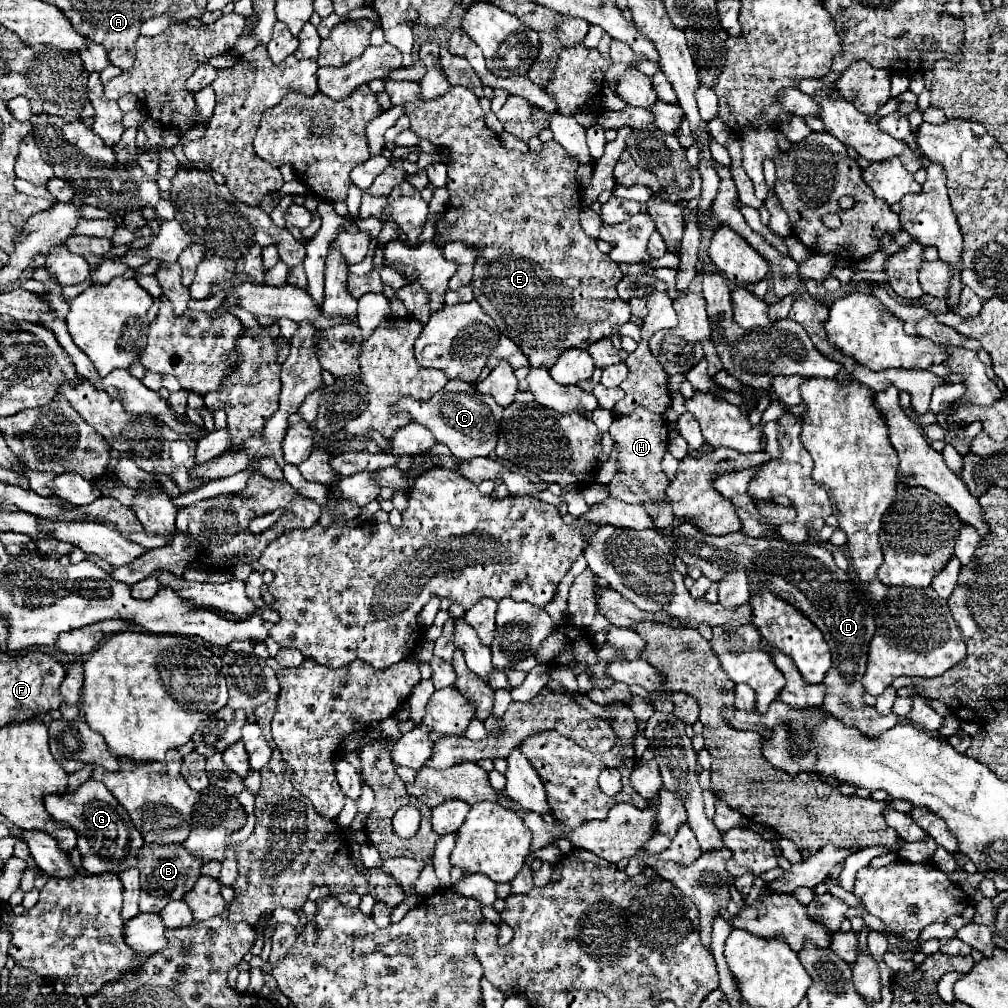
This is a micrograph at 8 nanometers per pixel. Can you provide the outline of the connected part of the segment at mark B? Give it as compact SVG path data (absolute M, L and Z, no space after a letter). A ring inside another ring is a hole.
M144 844L142 852L138 856L138 868L140 868L140 912L160 912L168 902L182 900L186 892L192 890L196 878L200 876L202 860L188 854L182 844L168 844L168 846L152 846Z

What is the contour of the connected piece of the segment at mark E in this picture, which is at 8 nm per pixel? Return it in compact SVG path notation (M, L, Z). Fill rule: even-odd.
M384 80L384 86L386 86L386 94L390 96L392 104L402 104L406 108L406 116L410 118L410 130L418 138L430 140L442 154L448 156L448 164L446 164L448 166L448 184L446 184L446 188L450 192L450 200L448 200L446 212L434 224L434 230L436 230L434 244L442 250L448 242L464 242L466 246L470 246L470 248L474 248L478 252L478 260L476 260L476 266L474 266L474 276L472 276L472 282L470 282L470 288L474 290L474 300L496 322L500 332L504 336L508 336L508 338L512 338L522 348L522 352L530 360L530 366L546 366L546 368L550 368L550 366L554 366L554 362L558 360L558 354L562 354L562 350L588 348L596 340L618 332L618 328L630 320L630 306L626 302L622 302L618 298L618 292L616 292L616 284L622 278L620 266L616 262L612 262L608 254L600 252L598 246L596 246L596 240L590 238L588 234L584 234L584 230L580 226L578 214L582 210L582 194L580 194L582 190L580 190L580 186L578 186L578 182L574 178L578 162L574 162L574 158L566 158L562 146L558 146L558 142L554 142L554 140L544 142L542 150L538 154L536 152L526 152L524 154L524 152L518 152L518 150L504 148L500 144L500 140L498 140L498 134L486 126L484 110L480 108L480 100L474 96L472 90L468 90L464 86L454 86L446 96L436 98L436 100L428 100L428 102L420 100L420 84L418 82Z

